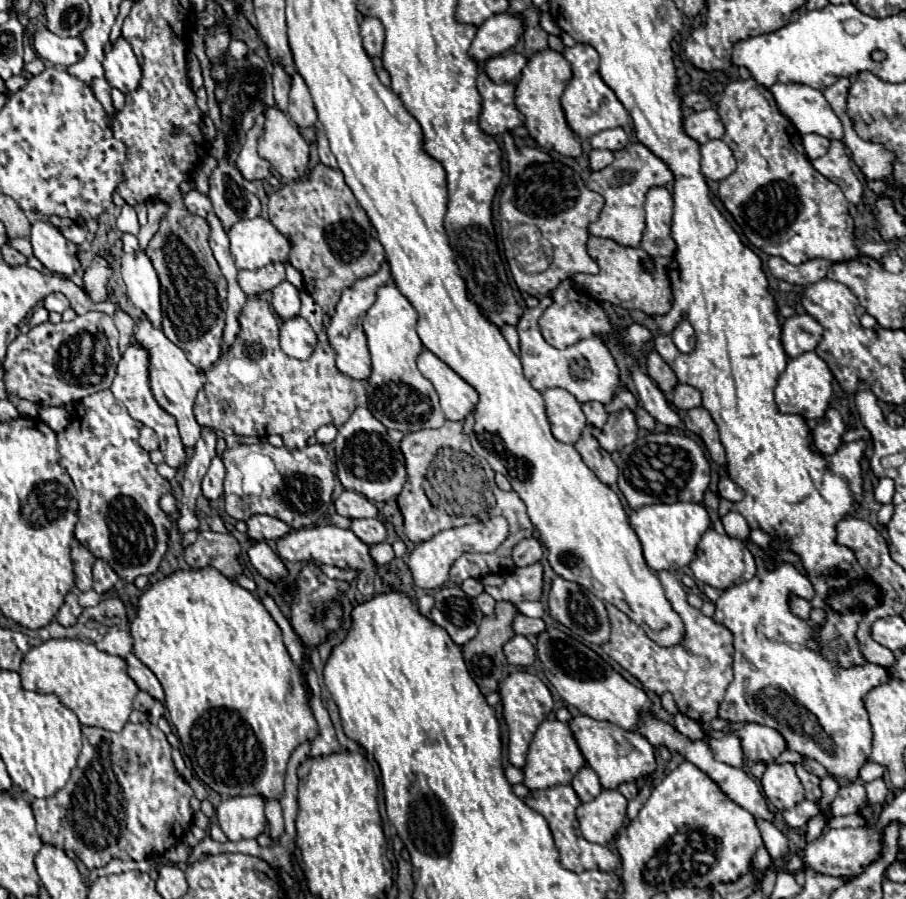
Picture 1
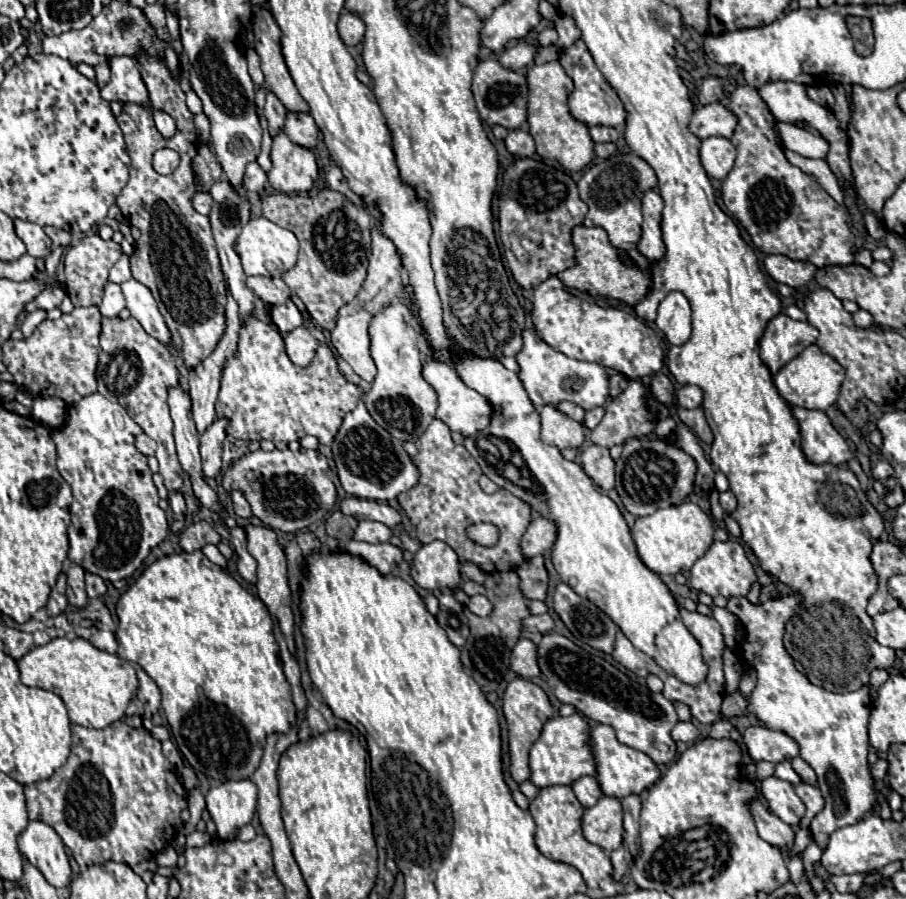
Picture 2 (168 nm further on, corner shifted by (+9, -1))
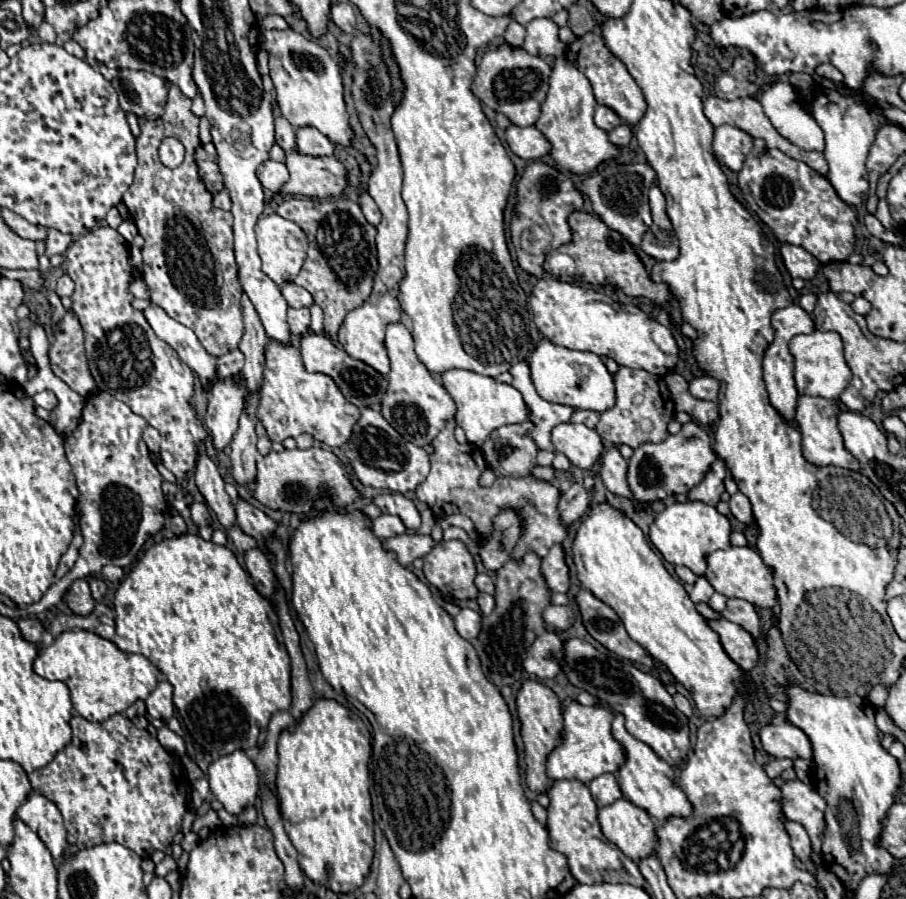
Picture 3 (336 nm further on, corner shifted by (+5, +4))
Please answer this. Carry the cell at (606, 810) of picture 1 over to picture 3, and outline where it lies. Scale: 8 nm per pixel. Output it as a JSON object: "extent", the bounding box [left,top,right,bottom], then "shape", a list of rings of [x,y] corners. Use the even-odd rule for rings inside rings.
{"extent":[598,799,654,861],"shape":[[[616,799],[612,805],[598,809],[598,821],[604,837],[620,847],[626,857],[638,861],[654,853],[654,823],[644,809],[626,799]]]}

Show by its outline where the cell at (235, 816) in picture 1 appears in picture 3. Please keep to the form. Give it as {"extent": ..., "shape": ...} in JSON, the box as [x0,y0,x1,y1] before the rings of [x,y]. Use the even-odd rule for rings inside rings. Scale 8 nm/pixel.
{"extent":[208,753,260,815],"shape":[[[232,753],[230,757],[220,757],[208,767],[208,781],[212,795],[224,805],[224,809],[232,815],[240,815],[246,807],[256,803],[260,789],[260,775],[254,763],[246,757],[246,753]]]}

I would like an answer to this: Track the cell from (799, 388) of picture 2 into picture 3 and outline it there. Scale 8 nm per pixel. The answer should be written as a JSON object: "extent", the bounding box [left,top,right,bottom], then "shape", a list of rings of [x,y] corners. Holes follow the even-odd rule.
{"extent":[790,331,852,399],"shape":[[[814,331],[810,335],[796,335],[790,341],[790,351],[794,355],[794,379],[798,395],[812,395],[824,399],[838,399],[840,393],[848,387],[852,371],[844,359],[842,339],[834,331]]]}

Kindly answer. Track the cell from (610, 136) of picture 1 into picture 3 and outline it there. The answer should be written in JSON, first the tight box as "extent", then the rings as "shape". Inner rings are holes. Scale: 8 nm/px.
{"extent":[594,105,622,131],"shape":[[[598,105],[598,107],[596,107],[596,115],[594,115],[594,123],[596,123],[600,129],[610,131],[610,129],[616,129],[622,121],[620,121],[620,117],[618,117],[612,109],[608,109],[608,107],[604,107],[604,105]]]}

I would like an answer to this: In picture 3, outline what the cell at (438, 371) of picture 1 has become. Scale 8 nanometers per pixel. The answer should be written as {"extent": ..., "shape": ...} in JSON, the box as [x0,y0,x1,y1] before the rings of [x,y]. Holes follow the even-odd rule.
{"extent":[440,369,528,445],"shape":[[[464,369],[444,371],[444,373],[440,373],[440,379],[456,403],[454,419],[456,419],[458,427],[464,429],[464,433],[472,445],[482,445],[482,441],[494,429],[498,429],[502,425],[524,421],[528,417],[526,403],[524,403],[520,391],[514,389],[512,385],[502,385],[502,383],[494,381],[492,377],[484,377],[474,371],[464,371]]]}

